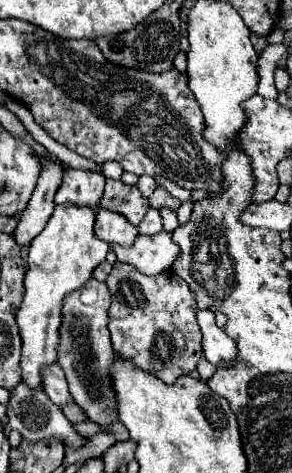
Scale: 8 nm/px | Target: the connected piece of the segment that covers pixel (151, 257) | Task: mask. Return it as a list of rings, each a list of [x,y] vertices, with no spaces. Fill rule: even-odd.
[[[165,230],[153,236],[139,234],[131,246],[111,244],[109,250],[117,256],[119,262],[131,264],[147,276],[169,270],[173,260],[177,258],[177,244],[173,244],[171,234]]]

